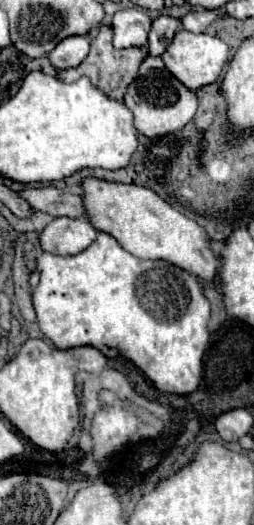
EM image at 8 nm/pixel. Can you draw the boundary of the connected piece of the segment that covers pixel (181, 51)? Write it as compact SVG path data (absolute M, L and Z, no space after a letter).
M182 29L182 31L178 31L174 35L172 43L168 45L168 49L162 55L162 61L164 61L166 69L178 81L182 81L188 89L196 91L196 89L200 89L204 85L212 85L212 83L218 81L228 57L230 57L230 49L222 39L218 39L214 35L208 35L208 33L198 33L196 35L196 33L190 33L190 31Z

